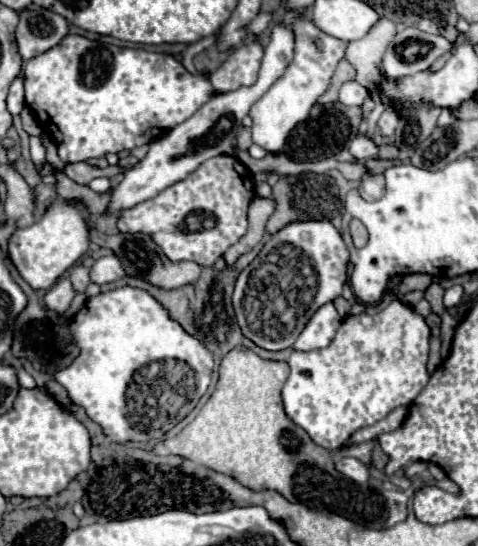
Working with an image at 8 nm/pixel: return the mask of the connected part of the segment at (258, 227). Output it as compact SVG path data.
M254 199L250 203L250 209L248 209L248 231L246 235L234 243L226 253L224 253L224 261L226 265L232 265L236 263L236 259L244 253L248 253L250 249L254 249L260 239L264 237L264 227L266 227L266 221L268 217L272 215L274 211L274 201L272 199Z

